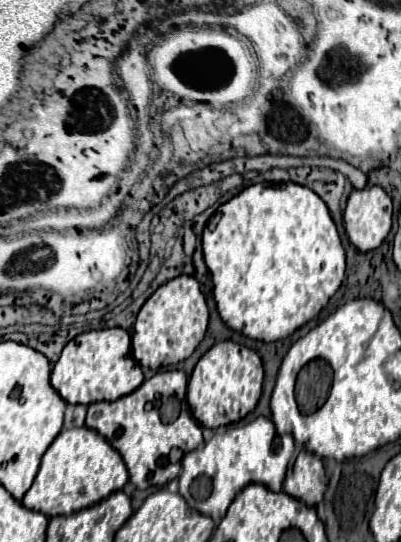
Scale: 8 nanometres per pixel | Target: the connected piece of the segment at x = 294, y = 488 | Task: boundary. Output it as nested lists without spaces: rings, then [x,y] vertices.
[[[302,451],[296,457],[292,475],[285,478],[283,491],[310,507],[316,507],[324,499],[326,485],[328,479],[322,459],[310,451]]]

